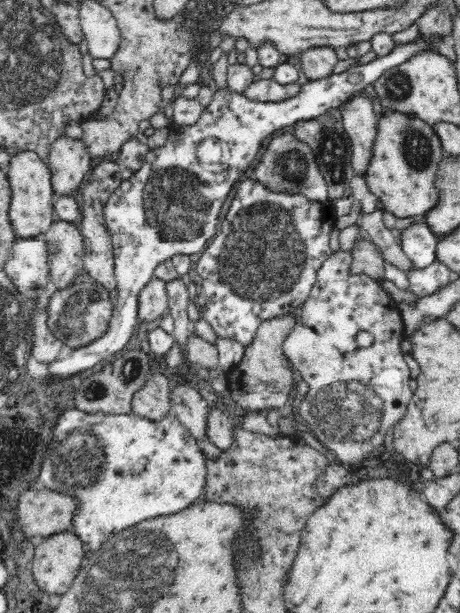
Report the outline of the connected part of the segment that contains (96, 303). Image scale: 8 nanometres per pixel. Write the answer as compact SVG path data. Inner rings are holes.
M74 283L71 287L55 291L51 297L47 307L48 327L57 340L71 348L80 348L99 340L109 331L116 303L111 299L110 291L101 283Z

